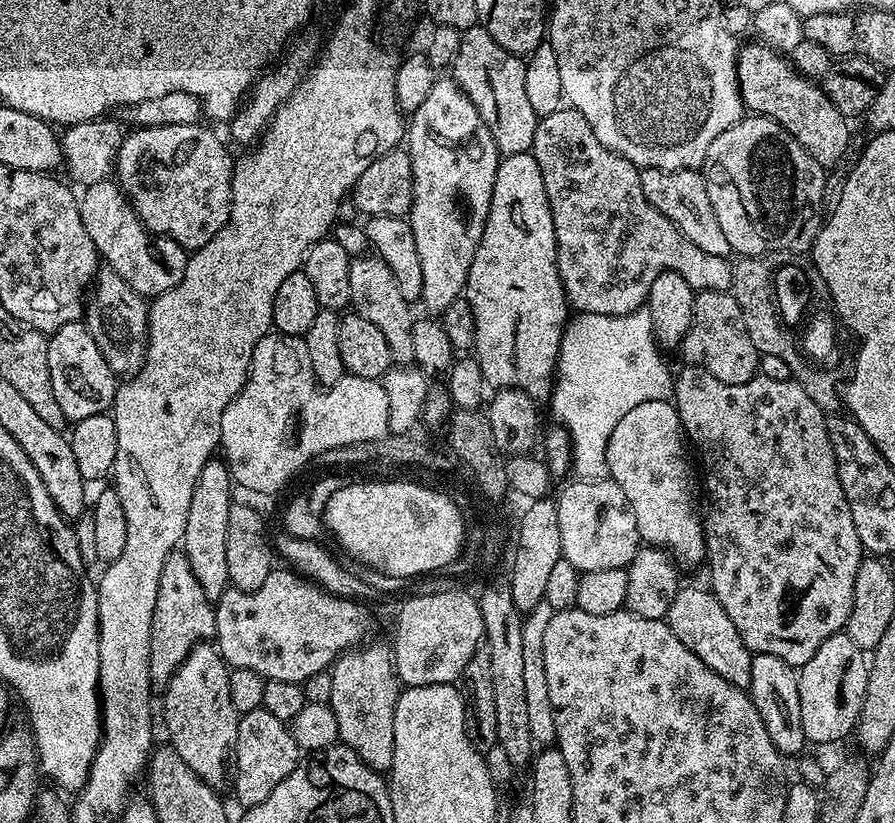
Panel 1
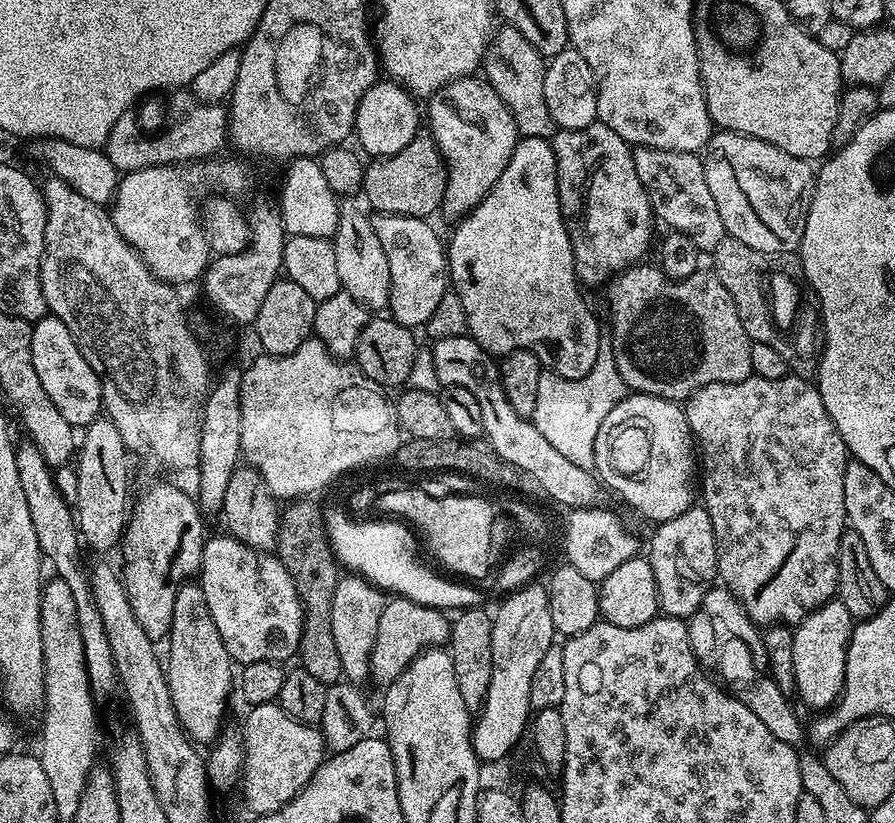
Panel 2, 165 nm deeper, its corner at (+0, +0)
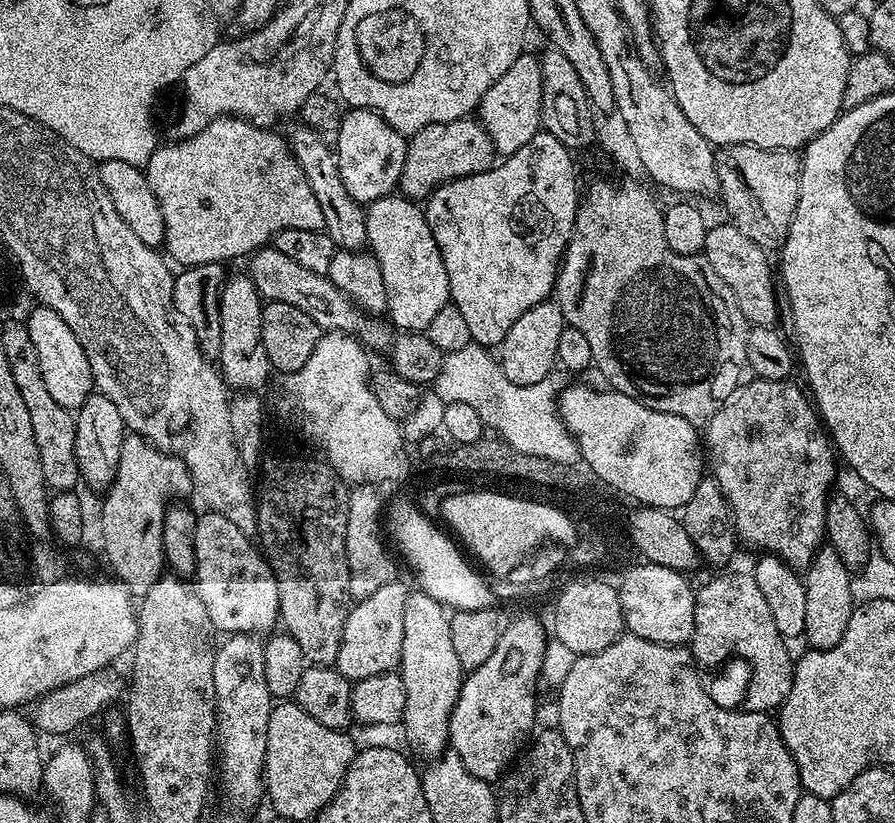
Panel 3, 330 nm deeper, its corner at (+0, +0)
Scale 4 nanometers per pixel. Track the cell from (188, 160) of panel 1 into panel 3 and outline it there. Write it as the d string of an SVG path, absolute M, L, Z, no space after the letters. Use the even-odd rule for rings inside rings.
M275 246L256 249L247 264L249 268L247 271L251 275L254 286L265 301L277 300L286 302L289 306L298 306L298 310L302 310L302 314L307 314L325 333L354 334L356 340L368 350L391 349L394 339L393 329L383 319L369 318L365 315L350 297L342 294L342 290L338 290L338 286L330 282L328 275L314 274L314 270L306 270L306 266L294 262L294 258L286 258L286 254L279 252Z

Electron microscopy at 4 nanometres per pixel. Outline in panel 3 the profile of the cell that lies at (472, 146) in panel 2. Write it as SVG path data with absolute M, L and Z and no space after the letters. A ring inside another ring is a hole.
M521 54L514 66L510 66L510 70L506 70L506 74L502 74L502 78L498 78L498 82L494 82L480 99L478 119L495 142L501 157L513 156L522 150L522 146L526 146L526 142L530 142L530 138L542 128L542 70L539 59L528 55Z

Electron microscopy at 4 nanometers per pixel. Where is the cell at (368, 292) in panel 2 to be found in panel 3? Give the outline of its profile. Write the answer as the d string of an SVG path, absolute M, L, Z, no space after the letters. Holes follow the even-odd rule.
M296 122L289 132L286 132L288 148L292 156L302 166L302 174L310 182L310 190L314 190L314 198L318 198L318 206L322 206L322 218L324 219L323 231L336 243L337 249L346 252L361 251L367 245L366 208L354 198L350 198L350 190L342 183L342 174L338 170L336 153L333 147L322 142L322 139L303 122Z

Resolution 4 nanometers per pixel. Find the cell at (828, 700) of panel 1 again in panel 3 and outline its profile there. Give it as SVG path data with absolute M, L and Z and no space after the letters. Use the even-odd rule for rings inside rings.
M822 546L816 551L815 558L802 576L806 590L806 626L803 639L808 640L809 649L832 648L842 642L842 634L846 634L846 626L854 607L851 596L852 577L853 573L831 546Z

